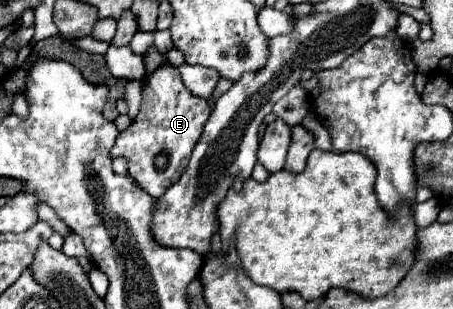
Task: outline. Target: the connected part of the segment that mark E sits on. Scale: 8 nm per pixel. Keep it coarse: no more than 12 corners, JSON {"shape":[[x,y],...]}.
{"shape":[[171,63],[143,85],[117,135],[129,175],[161,197],[185,171],[211,109]]}

